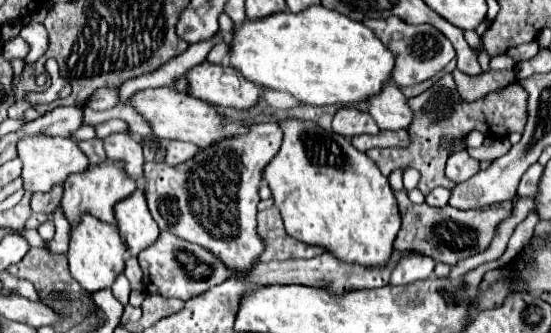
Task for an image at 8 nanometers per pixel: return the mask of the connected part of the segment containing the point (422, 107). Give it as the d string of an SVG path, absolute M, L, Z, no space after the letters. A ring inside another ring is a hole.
M446 73L440 81L436 81L428 91L420 93L418 97L408 99L408 105L414 113L412 125L408 127L410 133L410 147L400 149L370 149L366 155L378 165L382 175L390 175L392 169L396 167L414 167L420 171L420 183L418 189L428 195L434 187L450 187L452 179L444 175L444 165L450 155L452 141L464 139L472 131L480 131L486 137L492 139L502 139L508 137L510 133L522 133L524 123L526 123L526 99L528 93L518 85L506 85L504 89L498 89L496 93L488 93L488 97L482 97L480 101L464 101L458 95L456 83L450 73ZM446 141L446 145L442 145Z

